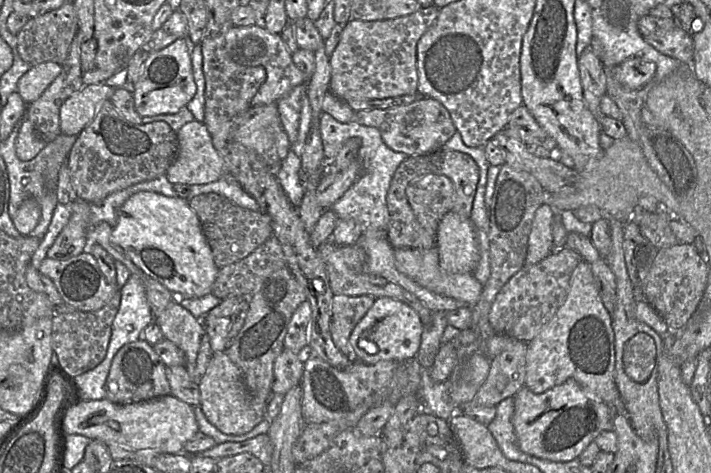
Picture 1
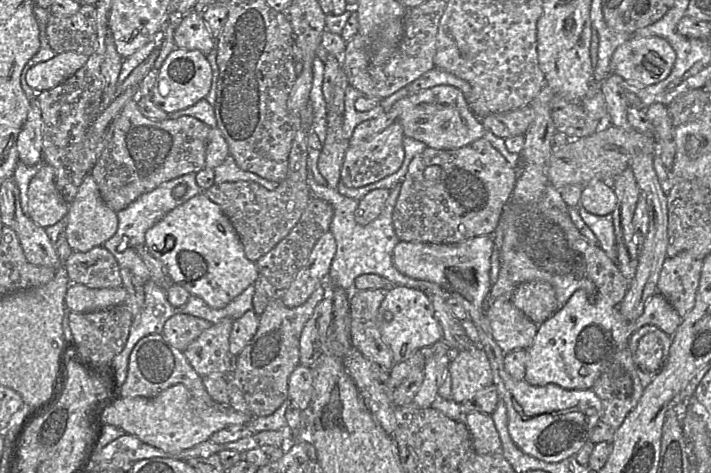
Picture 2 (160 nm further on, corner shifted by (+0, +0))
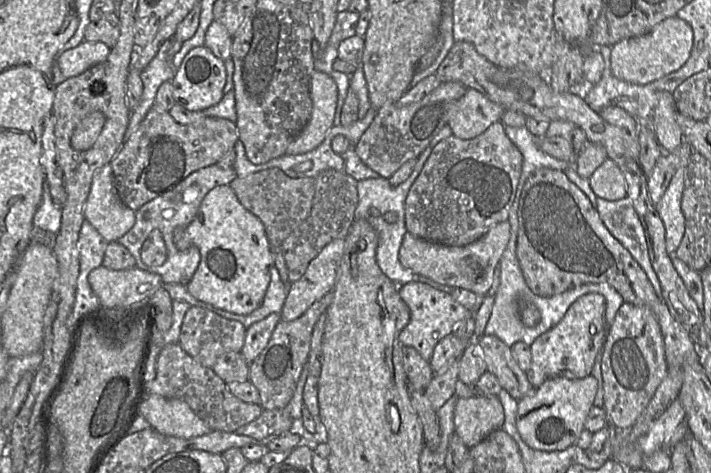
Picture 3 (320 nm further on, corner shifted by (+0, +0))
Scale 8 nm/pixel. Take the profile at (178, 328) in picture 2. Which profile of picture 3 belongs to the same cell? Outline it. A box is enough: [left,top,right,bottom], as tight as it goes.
[179,306,246,368]

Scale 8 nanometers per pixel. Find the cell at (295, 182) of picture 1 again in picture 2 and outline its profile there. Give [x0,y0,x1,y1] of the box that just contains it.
[307,169,451,301]

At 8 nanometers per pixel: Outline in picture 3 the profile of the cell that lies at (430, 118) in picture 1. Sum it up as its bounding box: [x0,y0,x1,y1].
[447,88,505,140]

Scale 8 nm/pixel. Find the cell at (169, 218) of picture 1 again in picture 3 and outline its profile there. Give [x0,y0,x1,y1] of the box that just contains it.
[174,185,275,315]

